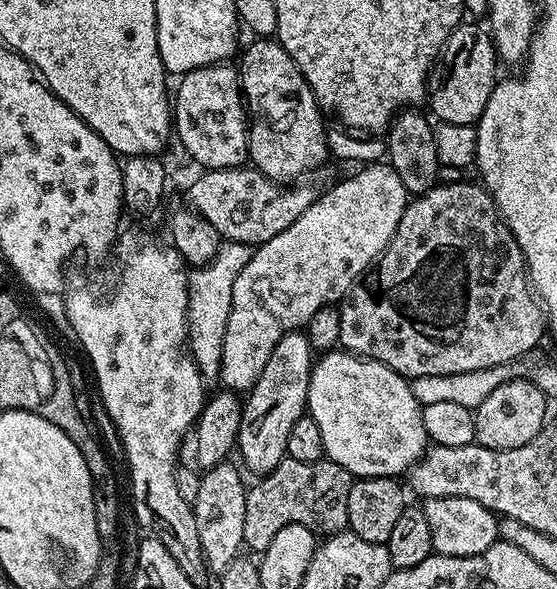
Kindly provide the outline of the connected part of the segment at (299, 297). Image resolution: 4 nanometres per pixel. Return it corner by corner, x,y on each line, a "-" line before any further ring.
371,162
360,168
363,169
360,172
353,173
352,176
345,177
340,184
332,183
326,191
315,199
313,206
309,206
309,210
305,210
305,214
301,214
301,218
297,218
297,222
293,222
293,226
281,230
281,234
277,234
277,238
269,238
269,242
258,245
252,251
249,263
245,265
245,270
241,270
241,274
237,274
237,282
233,282
233,306
229,310
229,326
225,326
225,346
223,347
221,370
219,371
219,380
224,389
236,394
250,392
251,387
257,382
261,370
265,370
265,362
269,362
269,354
273,354
273,346
277,346
277,342
281,342
283,335
292,326
307,325
313,318
313,314
317,314
317,310
338,305
347,295
348,290
355,285
355,281
360,279
378,261
384,250
389,246
389,242
397,230
397,222
401,222
401,214
405,214
407,209
409,193
405,190
405,186
401,186
401,178
397,178
397,174
392,170
390,163

